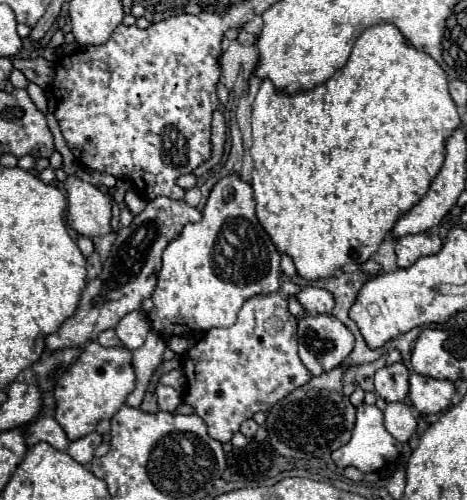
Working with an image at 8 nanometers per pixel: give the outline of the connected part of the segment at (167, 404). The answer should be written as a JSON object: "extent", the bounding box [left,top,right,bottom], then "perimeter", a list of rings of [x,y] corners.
{"extent":[155,385,183,411],"perimeter":[[[157,385],[155,389],[157,399],[159,399],[159,409],[161,411],[177,411],[177,407],[183,403],[183,395],[173,389],[173,387],[165,387],[165,385]]]}

